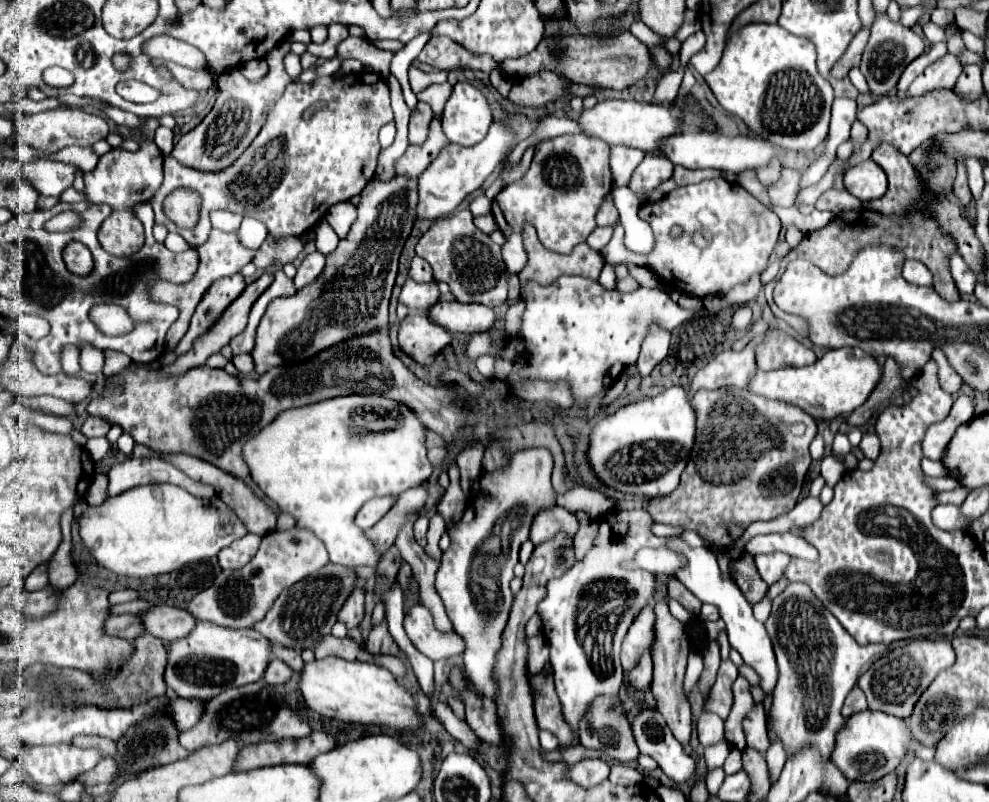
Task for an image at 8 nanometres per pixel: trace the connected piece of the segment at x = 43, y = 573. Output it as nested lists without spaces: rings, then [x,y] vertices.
[[[48,562],[38,566],[25,580],[25,589],[33,592],[41,590],[49,585],[48,580]]]

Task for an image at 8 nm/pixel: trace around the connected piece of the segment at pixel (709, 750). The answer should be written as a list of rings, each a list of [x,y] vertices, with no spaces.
[[[722,740],[718,744],[712,744],[712,746],[706,746],[704,748],[704,758],[706,758],[708,770],[722,766],[726,756],[728,756],[728,752],[730,752],[730,744],[726,740]]]

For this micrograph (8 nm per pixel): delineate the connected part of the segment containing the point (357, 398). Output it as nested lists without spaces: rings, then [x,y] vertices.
[[[360,394],[280,412],[280,416],[260,432],[260,436],[254,436],[244,444],[244,462],[250,468],[252,480],[272,502],[276,502],[280,512],[290,514],[296,520],[296,528],[308,528],[316,534],[330,552],[330,562],[348,568],[376,566],[380,560],[372,542],[354,524],[356,512],[368,500],[420,486],[432,474],[424,446],[424,426],[414,412],[394,400]]]

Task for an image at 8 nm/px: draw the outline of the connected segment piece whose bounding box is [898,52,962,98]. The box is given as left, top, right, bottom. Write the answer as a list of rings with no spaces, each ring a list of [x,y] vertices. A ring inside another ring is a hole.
[[[946,54],[940,60],[936,60],[934,64],[930,64],[914,82],[906,92],[898,92],[898,96],[920,96],[928,90],[936,90],[936,88],[952,88],[958,80],[958,76],[962,74],[962,62],[956,54]]]

